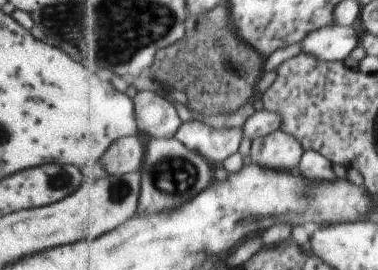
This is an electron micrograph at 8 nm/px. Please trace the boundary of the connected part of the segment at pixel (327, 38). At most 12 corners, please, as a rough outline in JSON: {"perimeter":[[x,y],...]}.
{"perimeter":[[352,26],[311,32],[301,51],[336,62],[351,55],[362,36]]}

